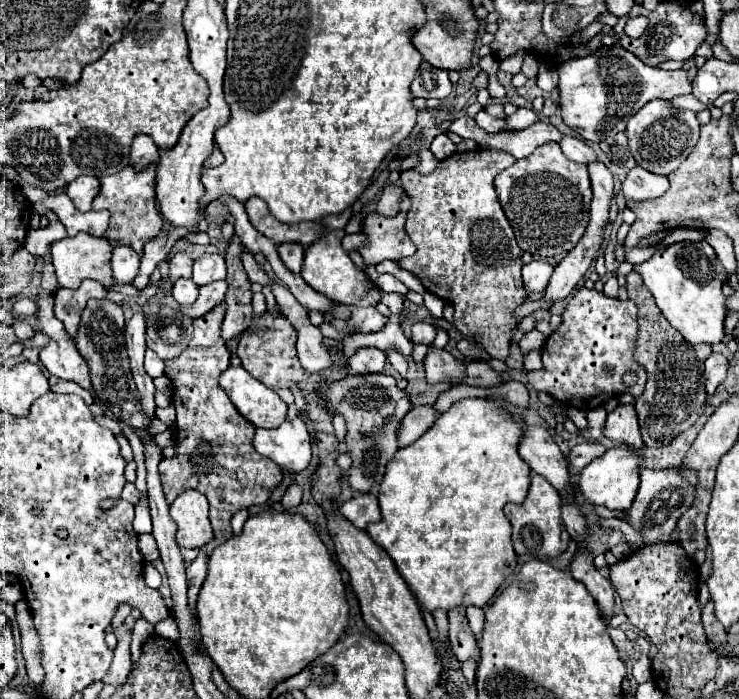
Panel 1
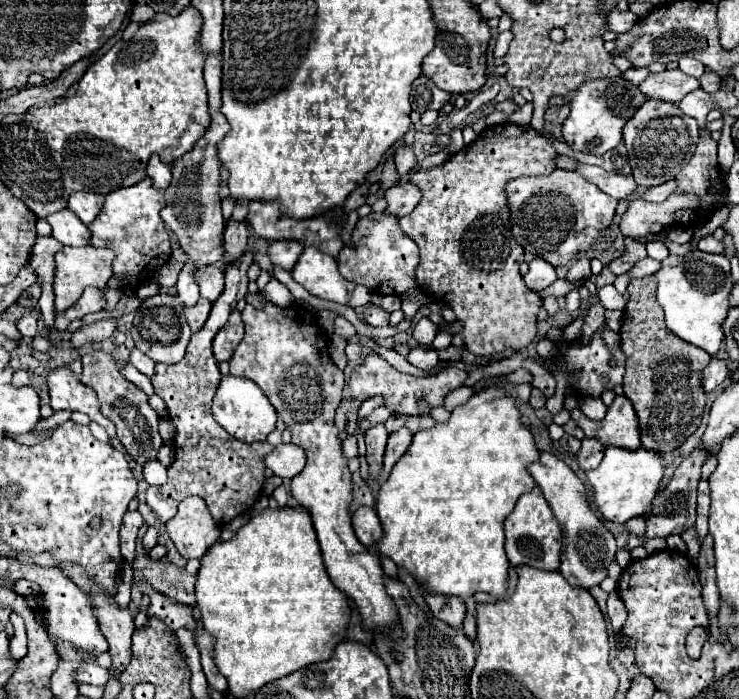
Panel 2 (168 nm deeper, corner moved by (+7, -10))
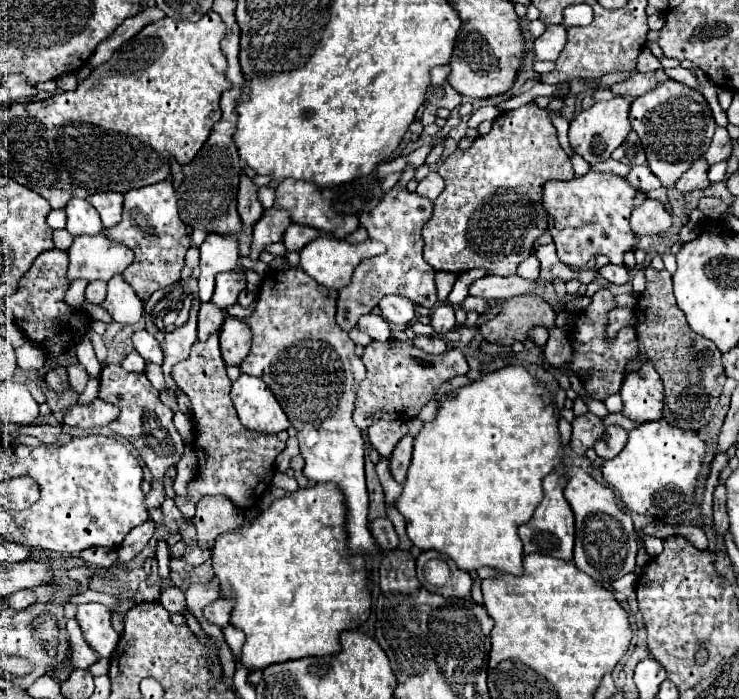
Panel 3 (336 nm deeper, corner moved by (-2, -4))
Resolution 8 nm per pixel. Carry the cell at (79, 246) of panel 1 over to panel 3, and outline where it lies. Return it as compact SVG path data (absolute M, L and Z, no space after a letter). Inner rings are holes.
M104 233L98 235L78 235L68 249L70 267L68 279L86 281L110 281L114 275L122 273L130 261L134 261L132 249L124 243L110 241Z

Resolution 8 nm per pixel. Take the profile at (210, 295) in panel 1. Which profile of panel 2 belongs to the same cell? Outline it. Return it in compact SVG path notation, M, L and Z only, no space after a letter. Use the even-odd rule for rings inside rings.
M199 299L197 305L193 305L193 307L183 307L183 315L185 315L193 333L197 333L205 325L205 319L209 317L209 311L211 311L211 303L207 299Z

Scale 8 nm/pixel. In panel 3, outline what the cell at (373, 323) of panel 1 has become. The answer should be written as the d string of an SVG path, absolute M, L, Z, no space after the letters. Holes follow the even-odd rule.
M390 295L380 301L382 317L394 325L408 325L414 319L414 303L402 295Z

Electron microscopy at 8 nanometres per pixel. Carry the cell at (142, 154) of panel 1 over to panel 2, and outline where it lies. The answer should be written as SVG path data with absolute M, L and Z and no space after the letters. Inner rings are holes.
M153 153L153 155L149 157L149 163L147 163L147 177L151 177L153 187L165 189L165 187L169 187L171 177L173 177L173 175L171 175L171 165L163 163L163 161L159 159L159 155Z

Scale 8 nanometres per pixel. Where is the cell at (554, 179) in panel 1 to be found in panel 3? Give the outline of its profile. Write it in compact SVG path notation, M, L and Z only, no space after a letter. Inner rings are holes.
M588 171L584 177L572 179L572 181L548 181L544 185L544 207L548 211L548 229L554 237L554 245L558 249L558 257L562 263L566 263L570 269L582 269L592 257L606 255L610 263L624 265L624 253L632 251L638 237L630 229L630 215L632 211L646 201L646 193L634 189L626 183L624 177L614 173L600 173L600 171Z

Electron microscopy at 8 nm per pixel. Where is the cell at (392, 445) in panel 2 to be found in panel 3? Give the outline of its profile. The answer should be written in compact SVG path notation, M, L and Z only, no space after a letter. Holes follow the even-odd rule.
M406 435L396 445L396 449L392 451L392 457L390 457L390 473L400 485L402 485L402 481L406 481L406 473L408 473L410 459L412 459L412 447L414 447L414 439L410 435Z

